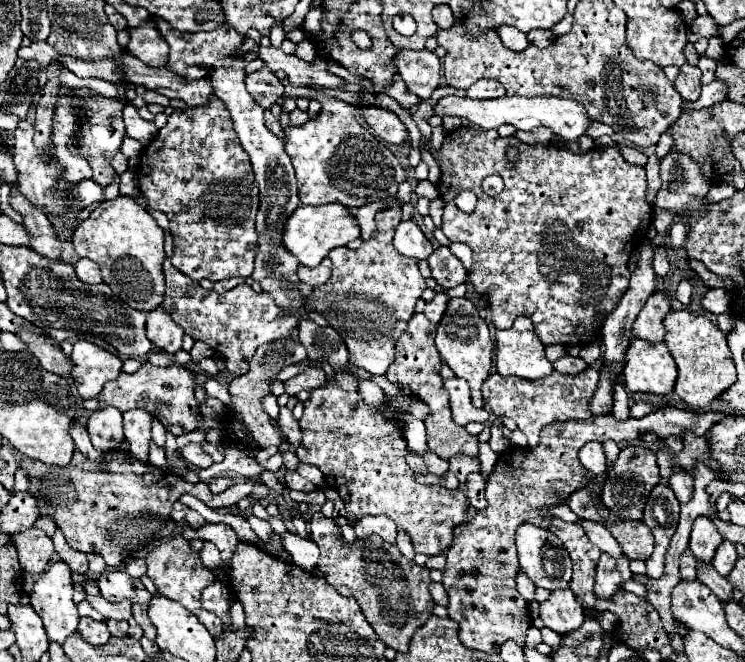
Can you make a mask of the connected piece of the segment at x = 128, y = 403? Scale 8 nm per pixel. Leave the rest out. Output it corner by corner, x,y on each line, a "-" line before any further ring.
143,363
133,375
121,373
115,381
109,381
103,385
103,391
99,393
99,409
117,407
121,413
129,409
145,409
155,419
159,419
167,431
179,437
183,433
197,429
195,413
199,411
199,403
195,403
195,387
197,383
189,367
183,367
183,365
155,367
155,365

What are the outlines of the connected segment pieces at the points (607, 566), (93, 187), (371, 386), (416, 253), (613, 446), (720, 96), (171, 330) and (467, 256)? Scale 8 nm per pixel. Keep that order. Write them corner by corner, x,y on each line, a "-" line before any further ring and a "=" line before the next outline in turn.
601,553
597,561
597,583
595,595
601,599
609,599
623,581
631,579
633,573
629,571
629,559
623,555
621,559
613,559
607,553
=
81,181
77,185
77,197
79,197
81,207
89,207
91,203
105,199
103,197
103,187
97,185
95,181
=
357,379
357,381
359,381
359,395
365,399
365,403
375,405
375,407
383,407
385,393
373,381
367,381
367,379
=
411,219
399,223
399,227
395,229
393,245
401,255
413,257
413,259
427,259
433,253
431,241
423,235
419,225
=
605,441
603,443
603,451
607,455
607,471
611,471
611,463
615,463
617,455
619,455
619,447
615,441
=
713,81
709,85
703,85
699,101
695,101
695,103
683,103
683,109
705,109
705,107
711,107
711,105
727,99
727,93
729,93
729,89
727,89
725,83
=
163,307
147,313
147,339
165,353
177,353
183,341
183,327
179,327
=
458,242
451,243
449,248
452,253
462,261
466,270
470,272
473,265
471,249
467,245

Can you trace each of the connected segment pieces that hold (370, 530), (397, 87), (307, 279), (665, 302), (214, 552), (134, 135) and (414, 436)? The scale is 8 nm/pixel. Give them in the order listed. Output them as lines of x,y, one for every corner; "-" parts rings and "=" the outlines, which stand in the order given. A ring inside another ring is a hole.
367,515
361,521
357,521
355,535
359,539
365,539
369,535
379,535
385,543
391,543
391,545
397,543
397,527
389,517
383,517
383,515
379,515
379,517
=
395,75
395,83
391,85
391,87
387,87
387,91
385,91
389,97
393,97
403,109
413,109
415,105
419,105
419,97
417,95
413,95
409,89
407,89
407,85
403,83
403,79
399,77
399,75
=
323,259
317,267
305,267
305,265
299,265
297,267
297,275
303,283
311,285
311,287
319,287
323,285
329,277
331,277
331,259
=
655,291
645,307
641,309
635,325
633,325
633,337
635,339
645,339
649,343
661,343
665,337
665,327
663,319
671,311
669,297
665,291
=
205,541
203,549
201,549
201,561
205,563
205,567
209,567
209,569
217,569
217,567
221,565
221,555
219,555
219,549
217,549
213,543
=
125,105
125,109
123,109
123,121
125,121
127,135
131,139
137,139
141,143
149,143
157,135
157,127
153,123
143,121
133,105
=
405,415
403,417
403,435
405,435
405,441
407,445
411,447
413,453
419,453
423,455
427,451
427,441
425,441
425,423
415,419
413,415

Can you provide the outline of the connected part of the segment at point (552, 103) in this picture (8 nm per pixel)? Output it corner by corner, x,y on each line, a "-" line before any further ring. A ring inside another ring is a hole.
455,95
443,97
435,105
435,115
455,115
469,119
471,123
483,127
483,129
497,129
501,125
515,125
521,131
531,131
531,127
549,127
559,135
563,141
577,141
587,125
591,123
585,107
581,103
569,101
569,99
559,99
559,97
499,97
499,99
487,99
487,101
473,101
469,97
461,99

